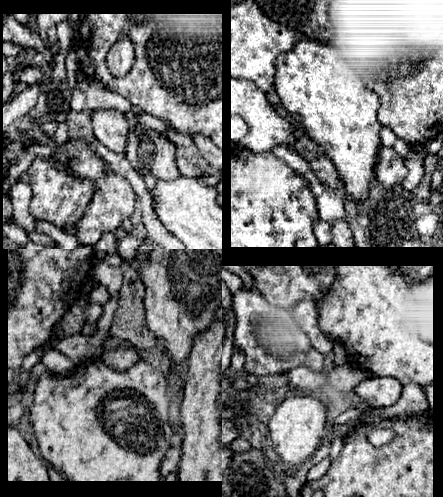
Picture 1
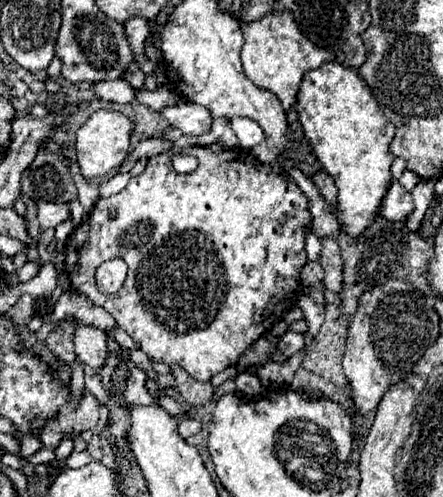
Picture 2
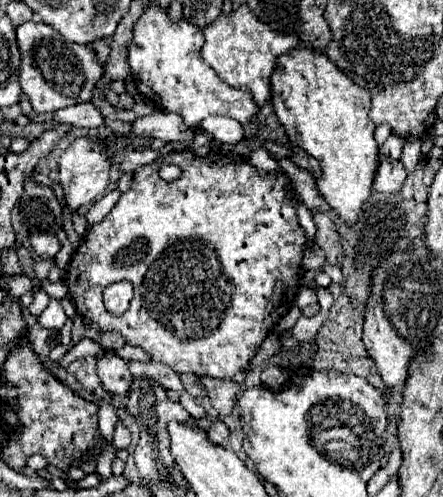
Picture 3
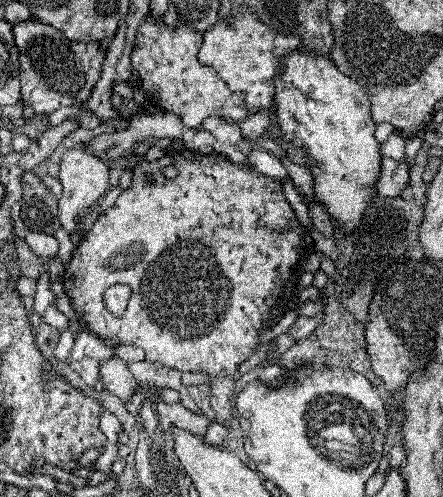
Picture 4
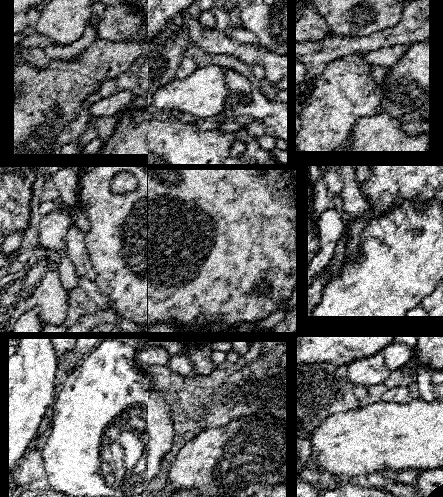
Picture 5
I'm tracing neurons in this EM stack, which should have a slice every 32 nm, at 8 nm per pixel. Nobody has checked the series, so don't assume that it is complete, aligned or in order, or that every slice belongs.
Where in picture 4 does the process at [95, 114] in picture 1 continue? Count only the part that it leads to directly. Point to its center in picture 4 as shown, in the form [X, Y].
[114, 371]

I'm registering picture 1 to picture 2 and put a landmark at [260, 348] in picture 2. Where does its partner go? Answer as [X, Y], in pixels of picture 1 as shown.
[63, 322]

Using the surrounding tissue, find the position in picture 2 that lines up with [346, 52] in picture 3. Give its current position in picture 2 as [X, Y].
[380, 78]

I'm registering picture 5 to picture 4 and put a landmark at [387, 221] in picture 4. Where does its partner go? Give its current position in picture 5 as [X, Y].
[329, 384]

